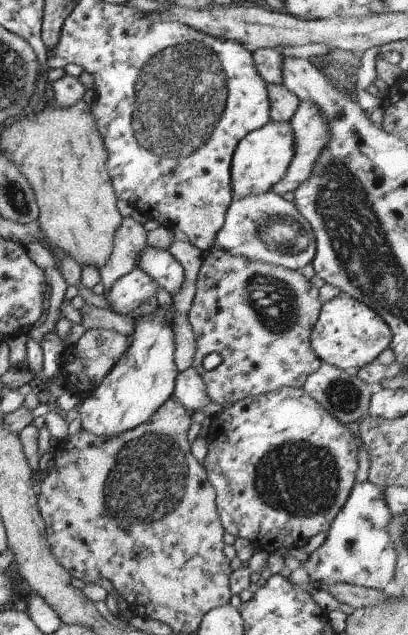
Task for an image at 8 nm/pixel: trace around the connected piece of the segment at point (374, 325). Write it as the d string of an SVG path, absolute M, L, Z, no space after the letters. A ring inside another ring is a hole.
M341 292L321 306L318 320L311 330L311 347L314 354L324 363L337 366L345 371L355 371L376 360L381 352L389 348L391 338L391 328L379 314L376 314L375 310L364 303L358 302L349 294Z

